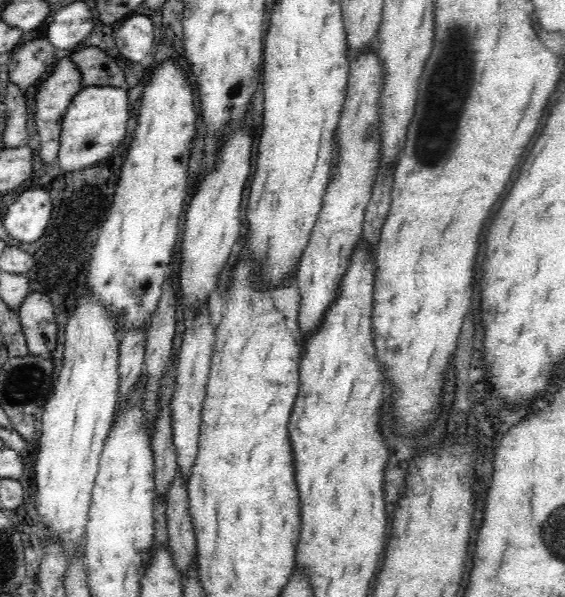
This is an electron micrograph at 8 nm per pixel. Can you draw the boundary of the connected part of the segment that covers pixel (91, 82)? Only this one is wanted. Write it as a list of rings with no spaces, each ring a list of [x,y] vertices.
[[[86,45],[84,49],[70,55],[75,60],[83,75],[84,86],[110,86],[128,90],[124,71],[118,67],[117,59],[106,54],[104,49],[98,46]]]

